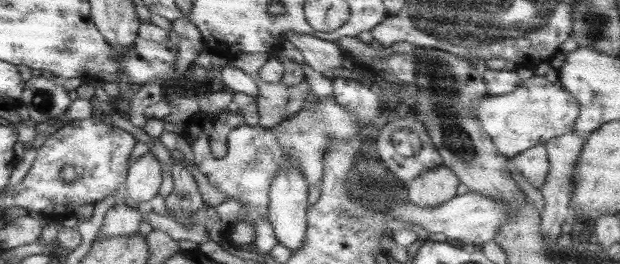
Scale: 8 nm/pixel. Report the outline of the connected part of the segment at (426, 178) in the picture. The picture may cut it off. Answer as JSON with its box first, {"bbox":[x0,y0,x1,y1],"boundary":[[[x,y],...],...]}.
{"bbox":[403,165,459,208],"boundary":[[[441,165],[420,173],[406,183],[403,186],[404,198],[413,205],[429,208],[455,196],[455,188],[459,184],[453,171]]]}

